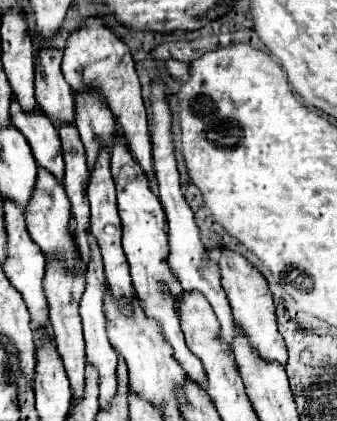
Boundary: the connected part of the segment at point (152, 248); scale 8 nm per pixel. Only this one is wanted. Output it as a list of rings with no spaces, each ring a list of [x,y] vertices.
[[[119,134],[115,136],[113,148],[111,148],[111,170],[113,170],[113,180],[117,186],[117,204],[119,204],[119,216],[123,222],[123,250],[131,266],[133,288],[137,296],[143,300],[145,312],[163,326],[165,338],[171,342],[175,350],[175,360],[181,364],[181,368],[185,368],[185,374],[205,388],[207,384],[205,384],[203,364],[187,348],[183,332],[181,332],[179,316],[175,312],[175,298],[181,296],[183,288],[167,266],[169,246],[167,246],[167,236],[165,236],[165,212],[161,208],[159,198],[149,188],[149,178],[145,176],[137,160],[131,156],[125,144],[125,138]]]

